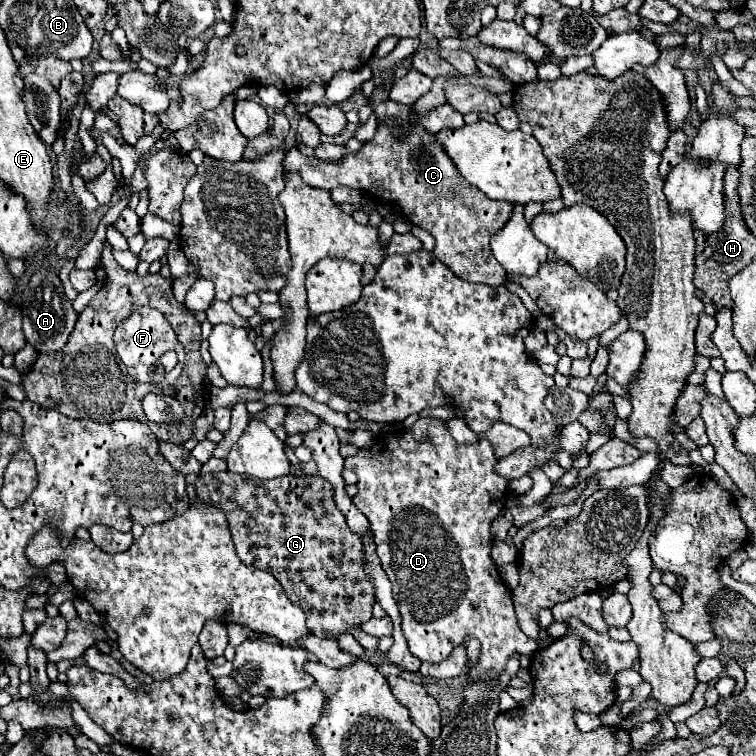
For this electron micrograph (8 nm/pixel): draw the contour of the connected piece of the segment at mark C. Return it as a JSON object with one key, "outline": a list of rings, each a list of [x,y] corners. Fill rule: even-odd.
{"outline":[[[417,118],[409,120],[405,136],[399,136],[397,122],[381,124],[375,136],[365,142],[361,150],[347,152],[341,160],[317,160],[315,156],[301,154],[299,148],[293,146],[283,162],[283,168],[299,170],[303,180],[315,188],[333,190],[341,184],[359,188],[375,204],[395,204],[407,222],[433,234],[433,254],[447,264],[455,276],[489,286],[505,284],[507,272],[491,254],[489,240],[509,222],[515,206],[509,202],[489,200],[481,190],[469,186],[437,136],[427,132]]]}

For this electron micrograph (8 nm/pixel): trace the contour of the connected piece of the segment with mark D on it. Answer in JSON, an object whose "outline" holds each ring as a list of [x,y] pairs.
{"outline":[[[419,418],[411,428],[379,436],[371,448],[361,448],[355,456],[345,458],[345,468],[359,478],[359,492],[353,496],[353,502],[369,518],[377,556],[393,584],[393,598],[399,604],[409,652],[423,662],[437,664],[453,648],[465,644],[465,638],[477,638],[481,642],[479,662],[470,670],[475,680],[485,680],[491,675],[500,677],[515,652],[533,654],[537,650],[537,642],[529,640],[517,626],[511,592],[499,578],[489,554],[493,544],[489,532],[491,520],[505,510],[509,498],[509,478],[495,472],[497,462],[489,440],[457,444],[449,434],[447,422],[441,418]]]}

